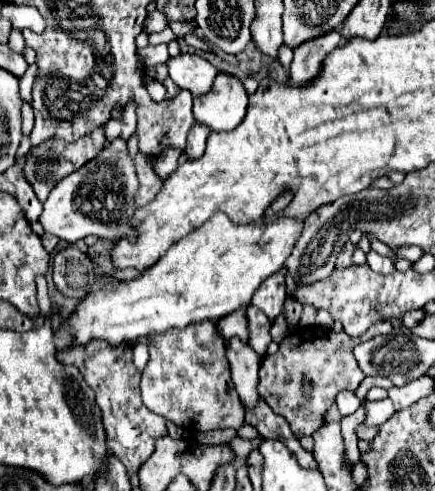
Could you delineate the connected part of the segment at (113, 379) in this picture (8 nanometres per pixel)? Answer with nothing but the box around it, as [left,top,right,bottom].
[57,341,167,475]

